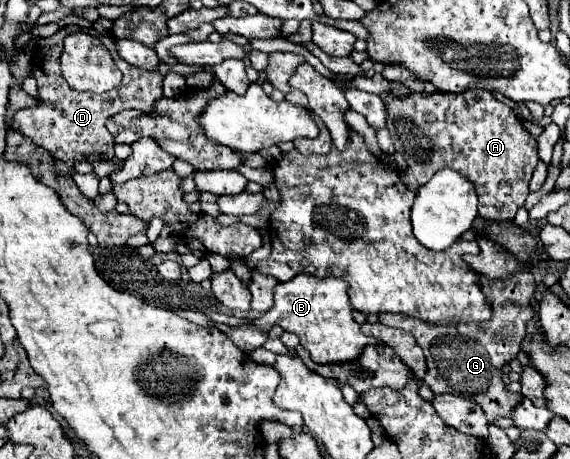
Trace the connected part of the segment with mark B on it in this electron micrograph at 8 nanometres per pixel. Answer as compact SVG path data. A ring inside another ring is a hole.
M299 274L293 280L279 282L275 286L275 306L261 314L261 318L255 320L257 328L237 328L237 334L233 334L233 328L219 324L219 330L225 332L237 348L243 352L251 352L265 342L265 332L273 324L279 324L285 332L293 332L299 336L301 346L309 350L313 362L317 364L331 364L331 362L351 362L359 356L361 348L367 344L381 344L373 336L365 336L359 328L359 324L351 316L351 302L347 296L347 282L339 278L317 278Z

